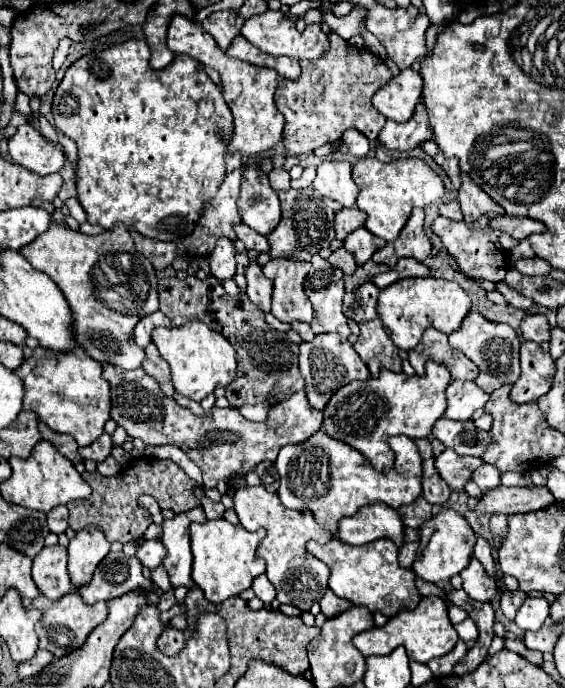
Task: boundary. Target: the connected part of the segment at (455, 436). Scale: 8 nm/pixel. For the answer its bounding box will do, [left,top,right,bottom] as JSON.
[432,417,490,457]

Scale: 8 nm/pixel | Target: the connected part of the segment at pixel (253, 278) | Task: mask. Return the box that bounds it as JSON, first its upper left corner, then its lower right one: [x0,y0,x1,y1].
[246,261,272,313]

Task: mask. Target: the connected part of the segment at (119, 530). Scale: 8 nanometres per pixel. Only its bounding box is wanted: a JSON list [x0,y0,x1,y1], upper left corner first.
[68,457,200,543]

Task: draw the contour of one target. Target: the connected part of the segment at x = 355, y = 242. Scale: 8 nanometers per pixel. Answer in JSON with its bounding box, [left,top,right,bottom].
[344,227,382,265]

